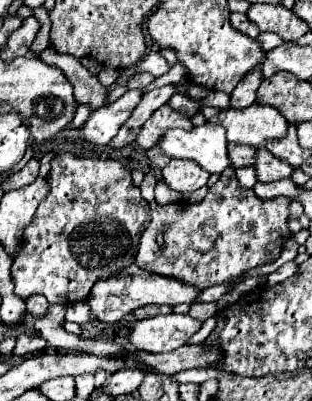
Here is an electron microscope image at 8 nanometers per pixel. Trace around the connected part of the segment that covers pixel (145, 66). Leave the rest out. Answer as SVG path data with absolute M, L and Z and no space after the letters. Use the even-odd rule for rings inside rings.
M151 51L145 59L141 59L141 63L135 65L135 71L149 71L153 77L161 77L169 71L169 63L159 55L159 51Z

